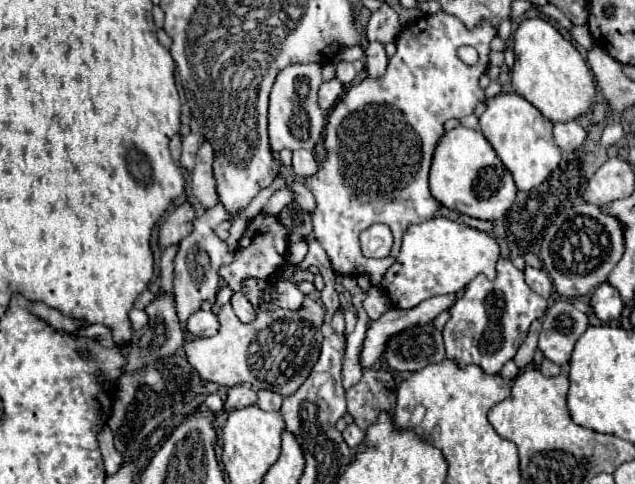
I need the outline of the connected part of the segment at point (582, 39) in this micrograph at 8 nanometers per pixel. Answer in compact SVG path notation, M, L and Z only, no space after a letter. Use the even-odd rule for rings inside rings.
M575 26L575 28L571 30L571 36L573 36L573 38L577 40L577 44L583 46L585 50L591 50L591 48L595 46L595 40L593 40L593 36L591 36L591 32L589 32L587 26Z

